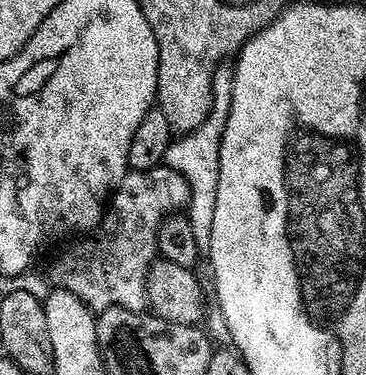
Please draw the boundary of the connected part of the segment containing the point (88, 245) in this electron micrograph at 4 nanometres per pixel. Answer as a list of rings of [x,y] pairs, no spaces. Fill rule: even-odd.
[[[162,163],[157,165],[154,169],[148,169],[147,171],[139,171],[138,169],[134,169],[132,171],[126,172],[125,178],[123,178],[122,181],[120,181],[117,185],[116,189],[114,189],[112,198],[108,202],[107,208],[105,210],[105,215],[101,218],[101,223],[97,226],[95,232],[92,235],[86,236],[84,239],[73,243],[78,243],[78,245],[71,246],[70,249],[66,251],[66,253],[61,253],[57,258],[54,259],[53,266],[51,266],[49,269],[49,277],[54,281],[52,284],[56,286],[56,288],[71,291],[71,295],[79,295],[79,299],[83,299],[83,303],[94,311],[100,311],[102,309],[106,309],[107,307],[127,307],[128,309],[144,310],[147,305],[145,300],[145,280],[149,274],[149,268],[153,266],[153,262],[158,260],[159,257],[157,249],[157,232],[160,229],[160,225],[164,218],[168,217],[169,214],[180,214],[182,211],[185,211],[188,208],[188,183],[187,180],[184,179],[184,176],[179,173],[179,171],[169,169],[166,164]]]

